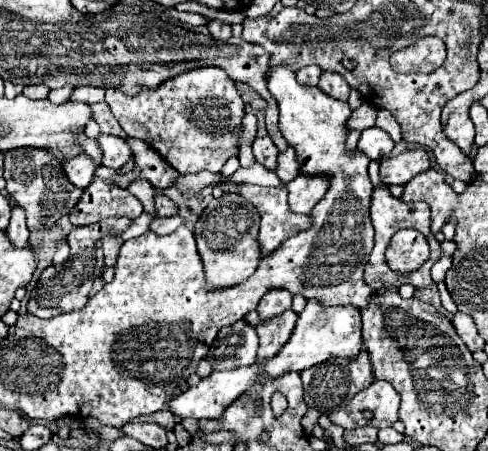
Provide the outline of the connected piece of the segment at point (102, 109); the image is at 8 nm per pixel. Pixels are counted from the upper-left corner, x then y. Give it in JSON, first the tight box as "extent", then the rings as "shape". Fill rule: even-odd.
{"extent":[93,101,127,139],"shape":[[[103,101],[103,103],[95,103],[93,109],[95,109],[95,121],[97,121],[103,129],[109,129],[107,135],[115,135],[115,137],[127,139],[127,135],[125,135],[123,129],[119,127],[117,119],[113,117],[113,113],[111,113],[111,109],[109,109],[109,105],[107,105],[105,101]]]}

